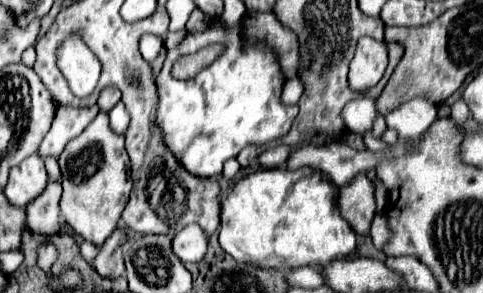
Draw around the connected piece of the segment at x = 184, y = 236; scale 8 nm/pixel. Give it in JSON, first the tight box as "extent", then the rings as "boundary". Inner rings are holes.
{"extent":[173,224,207,262],"boundary":[[[189,224],[173,238],[173,250],[183,262],[201,262],[207,252],[207,236],[197,224]]]}

